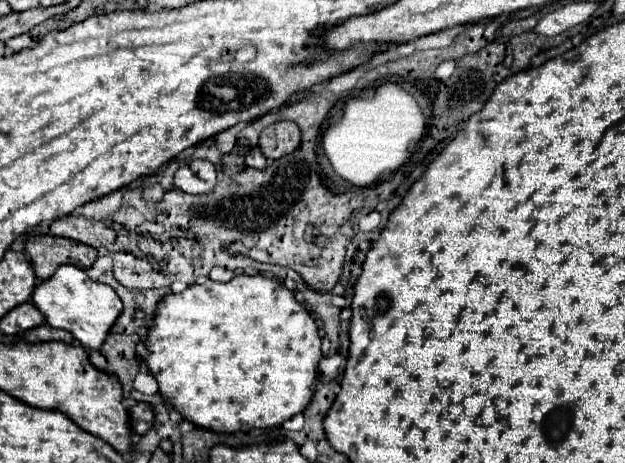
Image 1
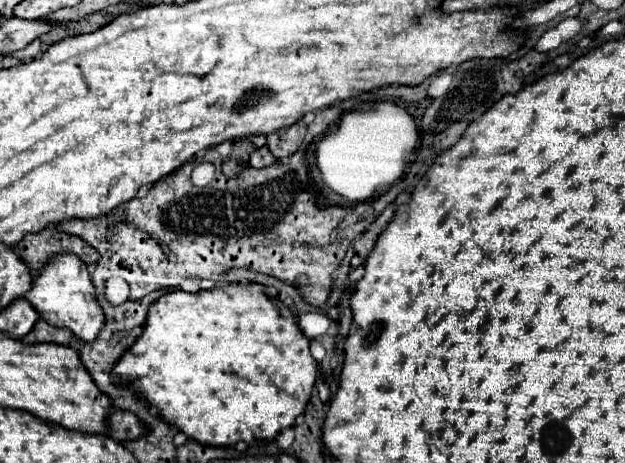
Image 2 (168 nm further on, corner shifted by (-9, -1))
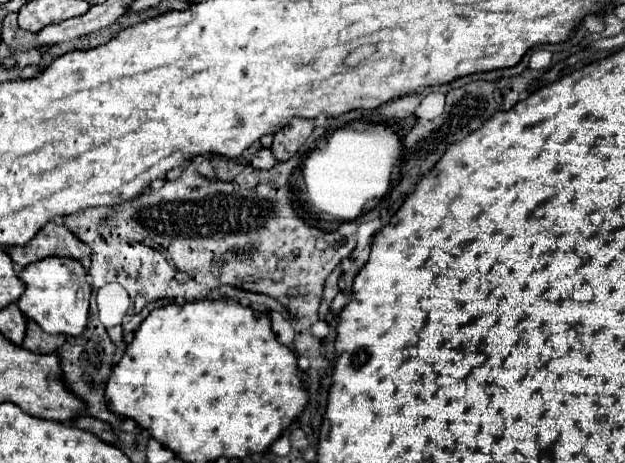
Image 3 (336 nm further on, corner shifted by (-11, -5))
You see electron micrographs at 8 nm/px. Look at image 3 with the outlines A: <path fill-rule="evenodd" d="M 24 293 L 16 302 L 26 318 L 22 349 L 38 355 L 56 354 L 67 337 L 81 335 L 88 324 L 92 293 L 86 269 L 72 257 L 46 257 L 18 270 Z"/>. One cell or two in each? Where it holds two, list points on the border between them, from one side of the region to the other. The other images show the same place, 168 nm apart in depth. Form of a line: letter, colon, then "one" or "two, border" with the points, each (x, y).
A: two, border (26, 318), (30, 318), (46, 332), (62, 333), (67, 336)

